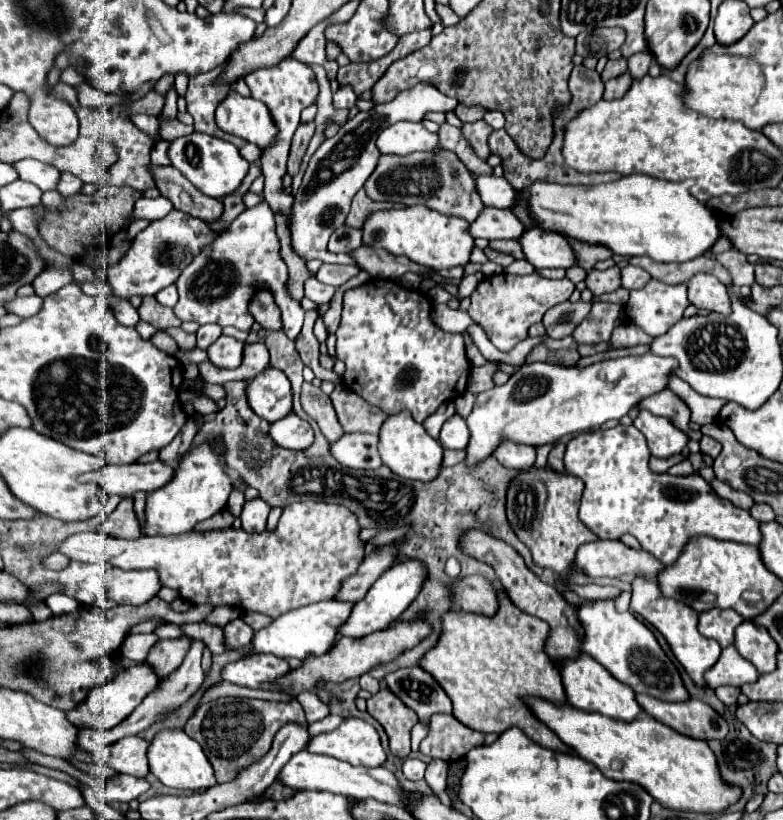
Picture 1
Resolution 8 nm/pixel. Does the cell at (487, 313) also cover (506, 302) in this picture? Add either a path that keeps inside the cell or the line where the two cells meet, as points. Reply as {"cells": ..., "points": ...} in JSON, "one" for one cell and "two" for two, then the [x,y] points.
{"cells":"one","points":[[497,304]]}

